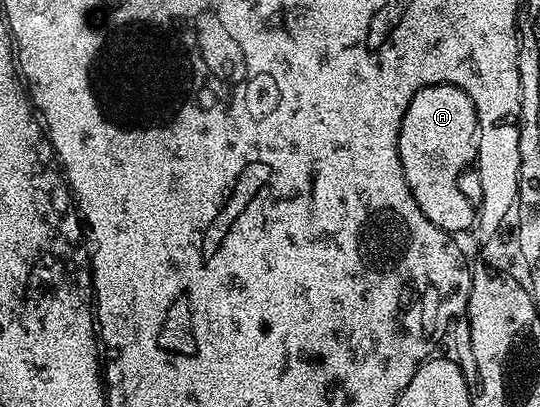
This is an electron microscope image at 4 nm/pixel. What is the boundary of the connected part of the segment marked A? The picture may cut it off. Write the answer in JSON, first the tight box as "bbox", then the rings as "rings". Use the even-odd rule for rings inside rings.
{"bbox":[398,86,478,236],"rings":[[[426,86],[416,92],[402,121],[402,131],[398,137],[398,155],[402,161],[406,183],[417,205],[422,202],[422,198],[426,198],[426,202],[458,202],[458,206],[462,206],[462,214],[450,214],[450,210],[438,210],[438,214],[429,214],[428,220],[432,220],[436,228],[445,230],[451,236],[458,236],[461,230],[468,229],[473,222],[475,225],[475,203],[458,187],[458,177],[478,158],[478,113],[474,101],[459,86]]]}

